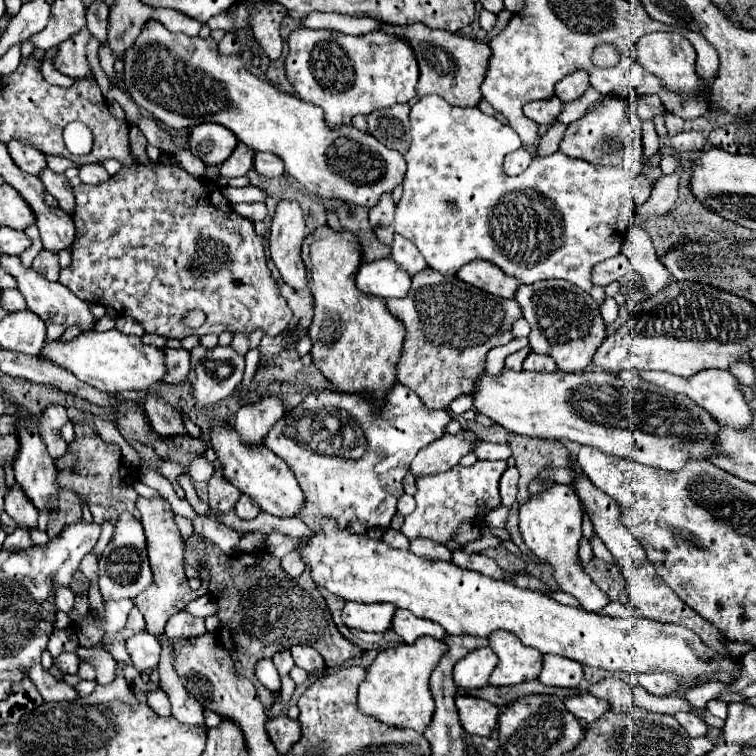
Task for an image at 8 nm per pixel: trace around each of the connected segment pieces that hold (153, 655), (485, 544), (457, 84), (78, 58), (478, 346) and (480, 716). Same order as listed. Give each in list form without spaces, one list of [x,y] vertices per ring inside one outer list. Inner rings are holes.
[[[148,632],[136,634],[136,636],[128,638],[126,648],[128,648],[128,654],[130,654],[136,670],[144,672],[144,670],[150,670],[150,668],[154,668],[158,664],[160,642],[158,642],[156,636],[152,636]]]
[[[483,526],[481,530],[483,530],[483,536],[481,536],[474,542],[464,545],[462,548],[464,552],[467,552],[469,554],[481,553],[490,547],[495,548],[500,545],[501,539],[492,535],[488,530],[487,526]]]
[[[420,22],[406,26],[406,28],[386,26],[384,32],[404,36],[414,48],[416,60],[420,66],[420,80],[416,86],[416,94],[420,98],[426,94],[438,94],[452,106],[462,106],[462,108],[478,106],[482,98],[480,84],[482,84],[482,78],[486,76],[486,70],[488,70],[486,66],[490,62],[490,52],[492,52],[486,42],[460,36],[460,34],[452,34],[446,30],[434,30]]]
[[[78,32],[74,40],[66,40],[56,48],[56,56],[52,58],[52,64],[58,72],[74,78],[84,78],[90,74],[90,66],[84,56],[84,48],[88,44],[90,32]]]
[[[432,268],[418,272],[418,276],[412,278],[412,288],[408,296],[402,300],[386,300],[386,308],[406,326],[404,350],[398,362],[398,382],[414,390],[422,404],[426,404],[426,408],[430,410],[446,410],[452,400],[462,394],[470,394],[476,388],[484,372],[484,360],[488,350],[508,344],[514,338],[510,328],[522,316],[522,308],[516,304],[516,300],[486,294],[484,290],[462,282],[456,276],[448,278]]]
[[[456,696],[456,706],[460,712],[462,728],[474,736],[490,736],[496,728],[498,708],[482,698]]]

